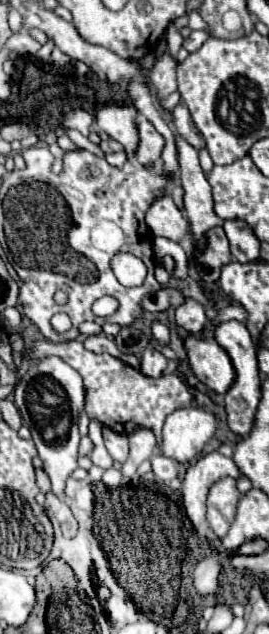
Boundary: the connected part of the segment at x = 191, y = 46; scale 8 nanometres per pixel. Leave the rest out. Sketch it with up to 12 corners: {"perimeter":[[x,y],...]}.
{"perimeter":[[193,31],[183,41],[189,53],[197,51],[207,39],[207,31]]}

